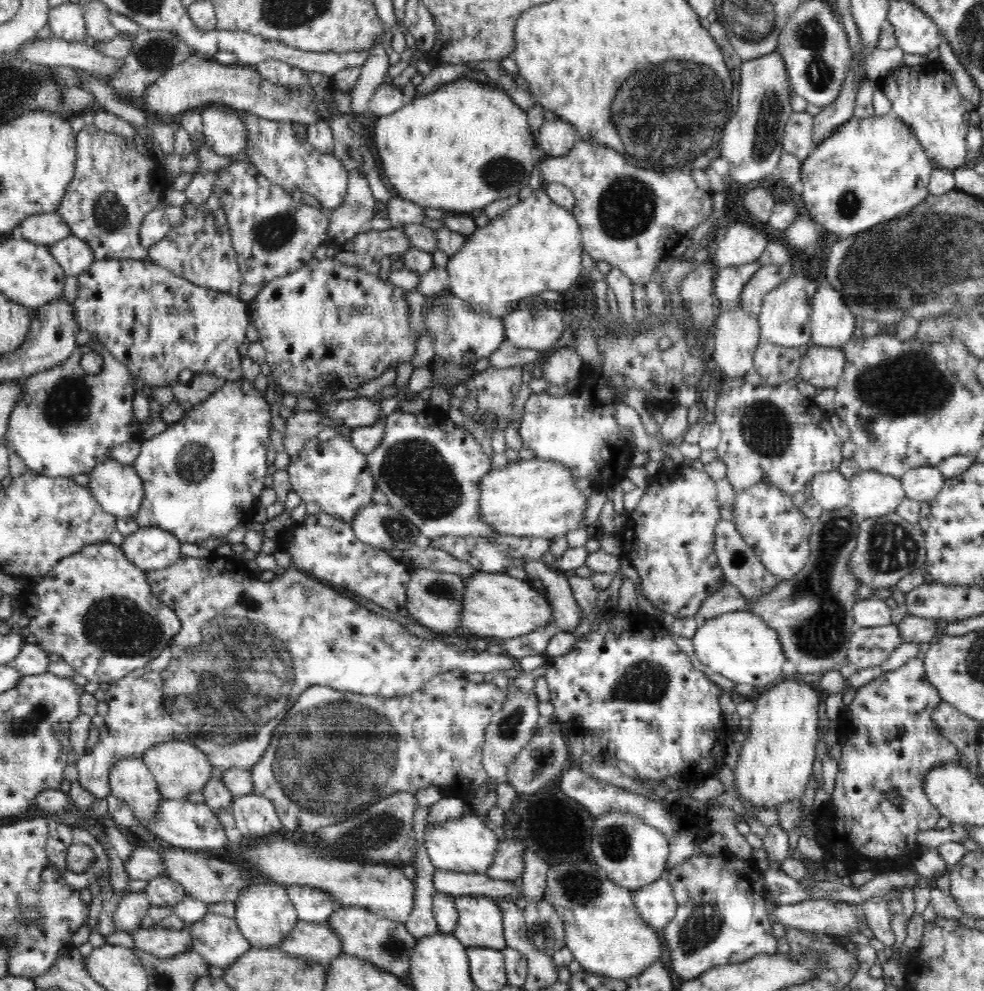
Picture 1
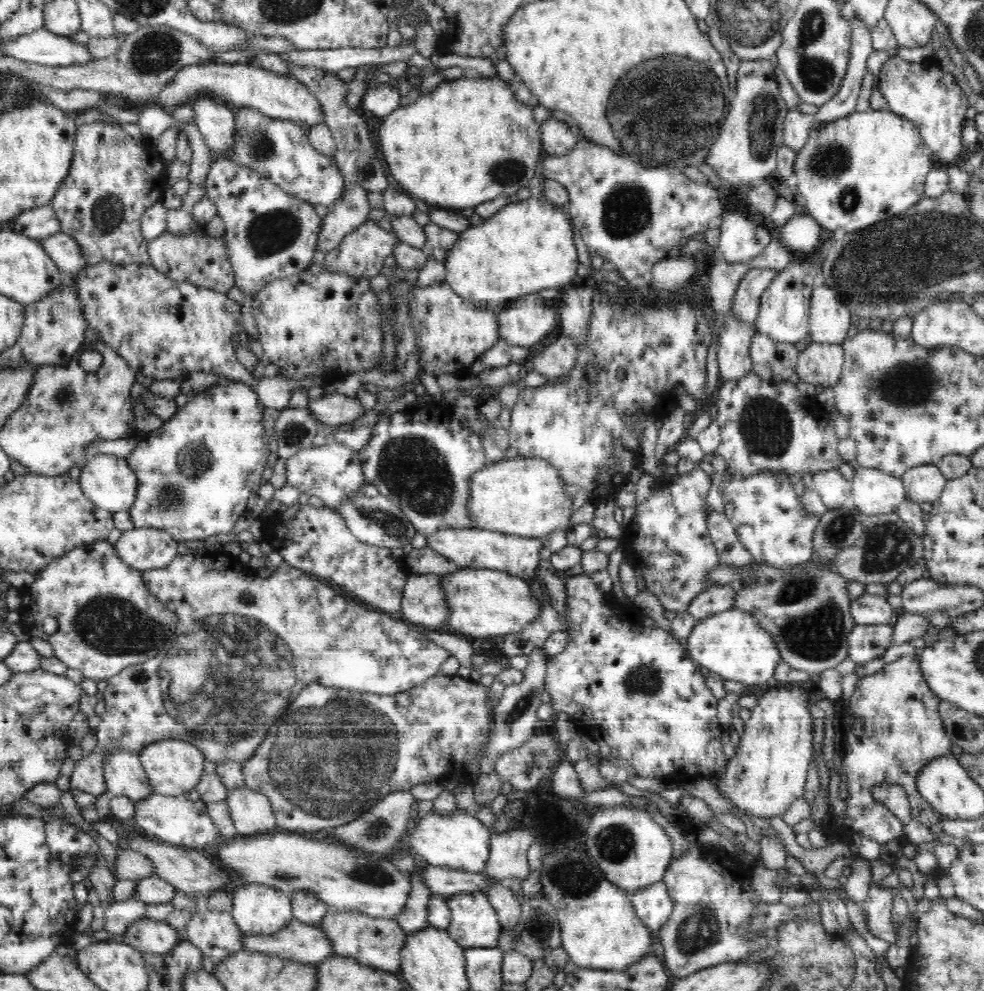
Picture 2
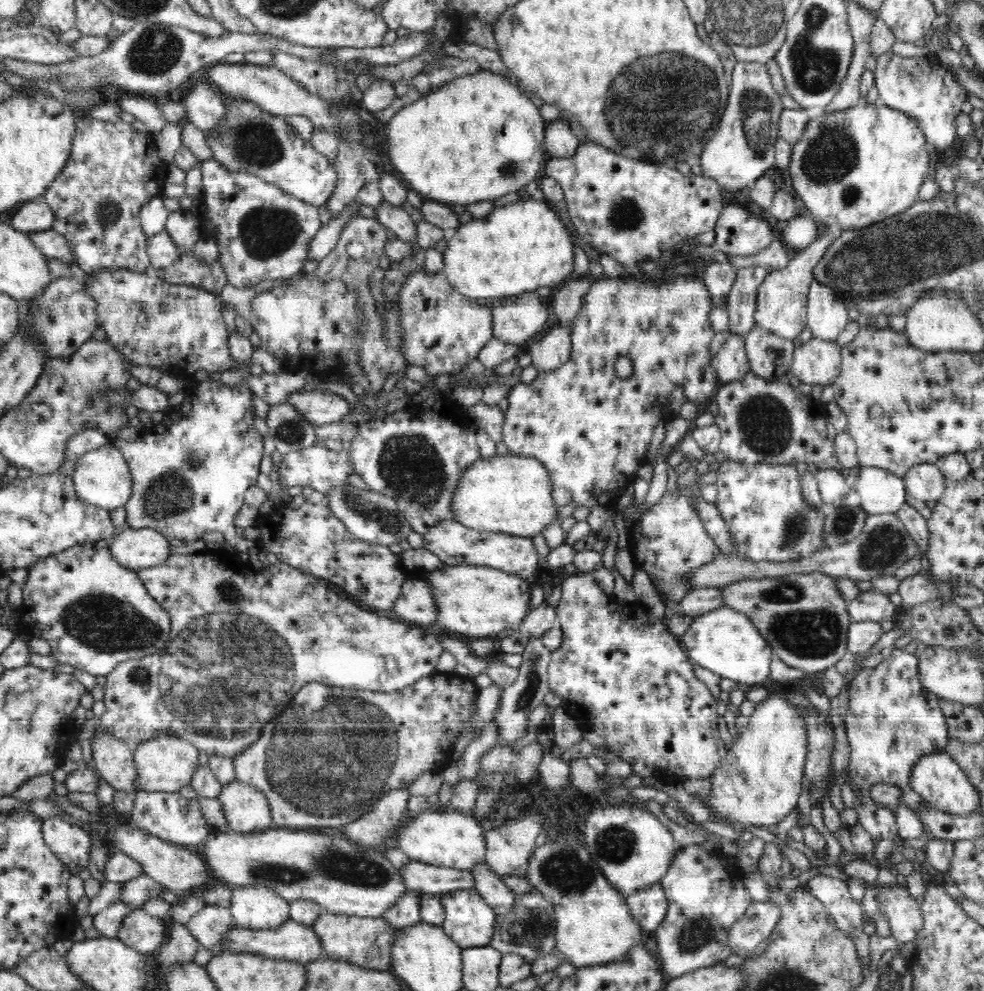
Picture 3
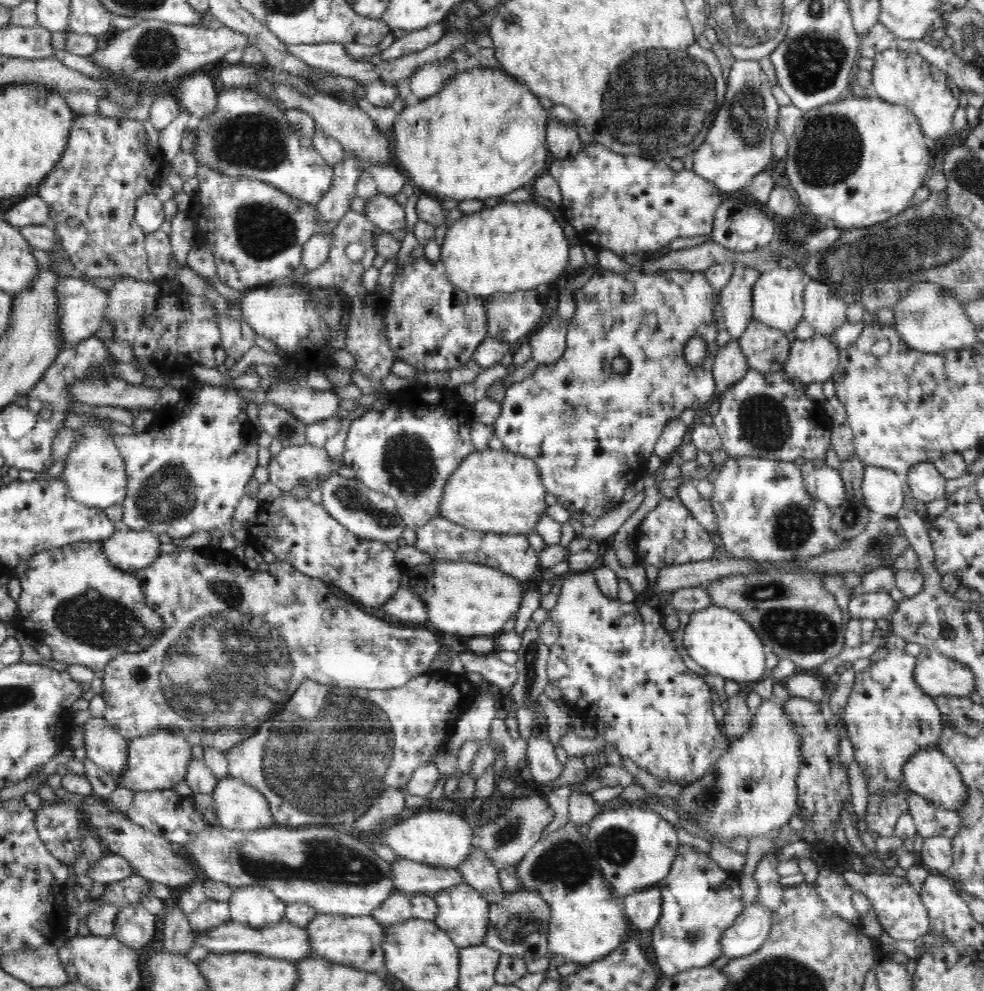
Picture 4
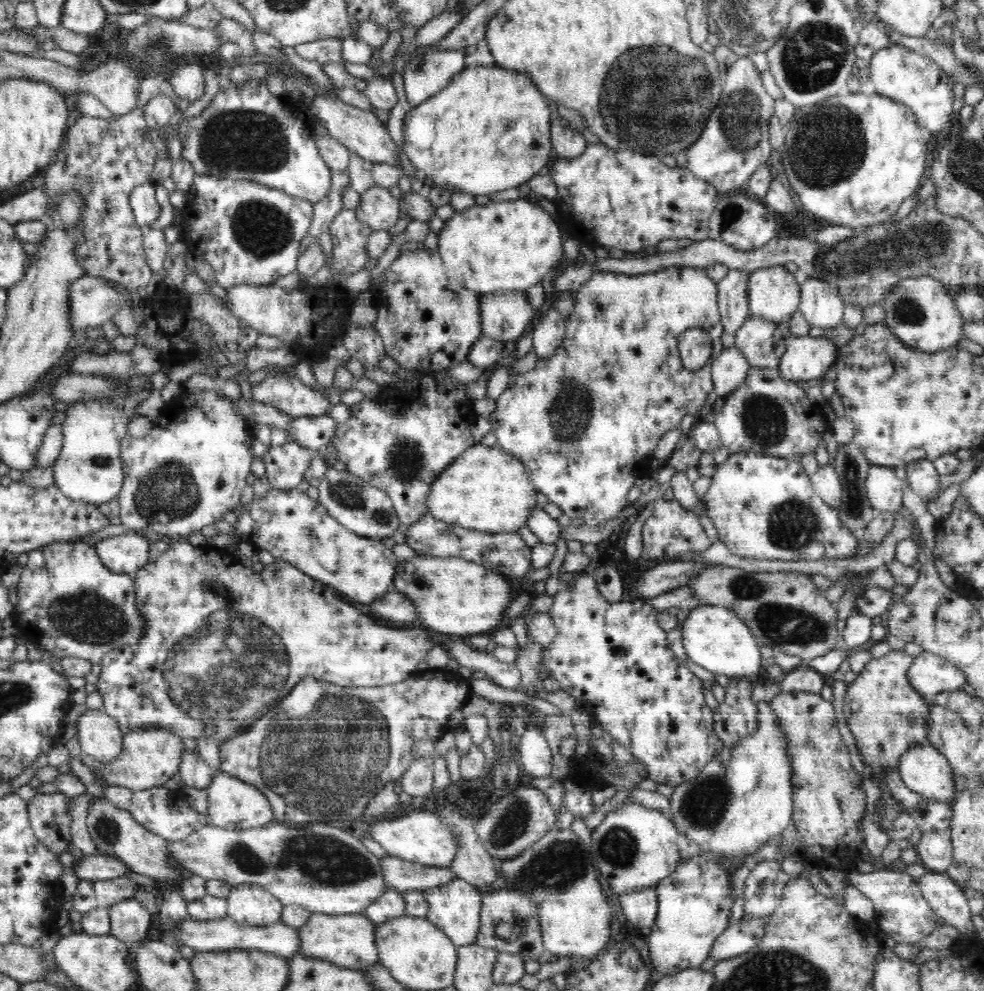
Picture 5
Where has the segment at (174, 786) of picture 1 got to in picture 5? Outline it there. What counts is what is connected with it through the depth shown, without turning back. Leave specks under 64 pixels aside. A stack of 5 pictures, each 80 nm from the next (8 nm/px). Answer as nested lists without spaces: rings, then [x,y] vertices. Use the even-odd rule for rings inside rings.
[[[166,729],[135,730],[123,734],[122,750],[114,762],[99,762],[92,756],[81,758],[91,772],[101,778],[108,787],[121,786],[131,791],[160,787],[178,775],[180,760],[185,751],[182,737]]]

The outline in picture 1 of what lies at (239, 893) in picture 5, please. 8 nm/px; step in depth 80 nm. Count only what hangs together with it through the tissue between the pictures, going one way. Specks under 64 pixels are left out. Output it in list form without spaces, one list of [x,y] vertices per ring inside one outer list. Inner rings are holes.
[[[260,882],[249,886],[234,903],[233,919],[241,933],[251,942],[251,946],[259,949],[273,948],[281,943],[299,921],[287,889],[274,883]]]

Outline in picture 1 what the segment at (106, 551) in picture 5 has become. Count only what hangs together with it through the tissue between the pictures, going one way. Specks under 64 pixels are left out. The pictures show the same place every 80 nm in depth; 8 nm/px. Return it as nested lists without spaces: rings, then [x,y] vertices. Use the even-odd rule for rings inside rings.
[[[145,527],[125,537],[119,548],[132,565],[151,571],[168,568],[180,560],[181,545],[172,533],[158,527]]]

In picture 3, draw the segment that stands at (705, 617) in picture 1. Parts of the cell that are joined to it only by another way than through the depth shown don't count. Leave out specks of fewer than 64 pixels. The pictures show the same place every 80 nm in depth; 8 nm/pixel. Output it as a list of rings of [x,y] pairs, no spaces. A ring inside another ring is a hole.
[[[704,587],[688,591],[676,609],[683,615],[696,618],[724,606],[721,601],[721,587]]]

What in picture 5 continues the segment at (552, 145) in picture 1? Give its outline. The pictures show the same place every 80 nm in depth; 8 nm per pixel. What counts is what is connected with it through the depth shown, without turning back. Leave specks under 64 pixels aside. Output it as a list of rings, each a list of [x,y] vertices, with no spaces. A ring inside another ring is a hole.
[[[552,112],[551,140],[553,150],[560,159],[576,158],[584,154],[588,145],[581,133],[566,126],[566,123],[558,118],[558,114]]]

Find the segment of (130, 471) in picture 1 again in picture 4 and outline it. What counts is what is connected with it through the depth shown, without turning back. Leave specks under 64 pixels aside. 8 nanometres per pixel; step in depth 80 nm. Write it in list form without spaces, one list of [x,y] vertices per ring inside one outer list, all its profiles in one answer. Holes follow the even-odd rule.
[[[102,422],[81,426],[75,434],[77,441],[66,456],[64,470],[59,475],[68,487],[68,495],[85,506],[100,509],[121,505],[128,492],[128,478],[113,434],[108,428],[104,429]]]

